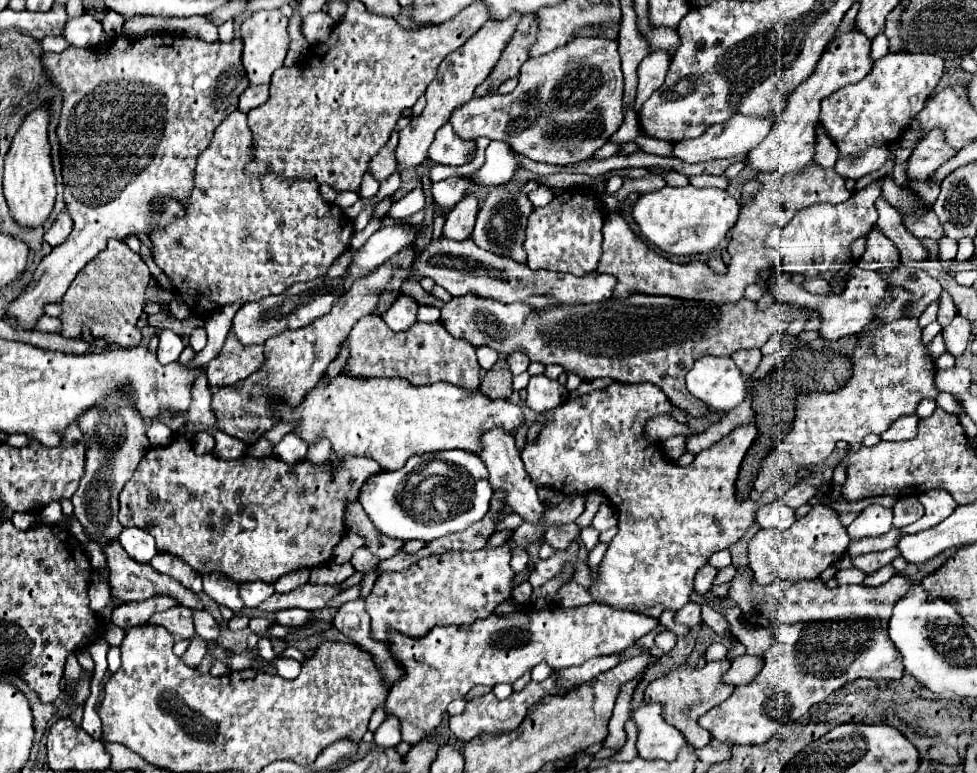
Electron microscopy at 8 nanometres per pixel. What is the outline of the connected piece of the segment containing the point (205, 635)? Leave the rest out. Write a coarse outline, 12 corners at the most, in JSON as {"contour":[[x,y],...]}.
{"contour":[[194,612],[194,628],[206,642],[220,638],[208,612]]}

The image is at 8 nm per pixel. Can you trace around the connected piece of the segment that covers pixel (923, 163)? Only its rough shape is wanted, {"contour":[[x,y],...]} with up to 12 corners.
{"contour":[[932,128],[908,158],[906,174],[926,180],[954,154]]}

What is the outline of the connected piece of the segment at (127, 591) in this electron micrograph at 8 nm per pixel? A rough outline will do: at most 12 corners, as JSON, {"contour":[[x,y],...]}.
{"contour":[[120,544],[104,546],[112,602],[98,614],[110,622],[116,606],[172,596],[204,610],[204,602],[178,580],[136,564]]}

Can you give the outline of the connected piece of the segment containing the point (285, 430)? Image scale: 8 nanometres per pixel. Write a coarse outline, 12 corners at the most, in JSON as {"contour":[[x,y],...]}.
{"contour":[[286,422],[274,426],[264,438],[278,444],[286,434],[294,432],[296,424]]}

